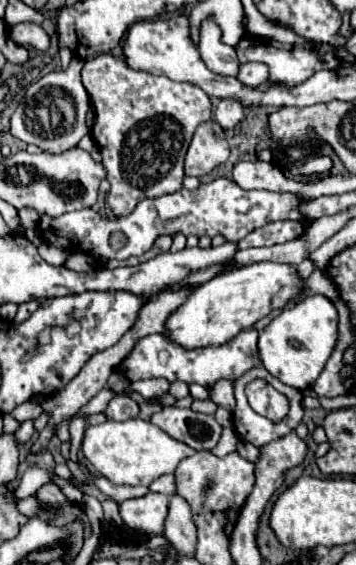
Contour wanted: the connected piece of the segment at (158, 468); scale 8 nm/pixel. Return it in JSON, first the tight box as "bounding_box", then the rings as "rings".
{"bounding_box":[83,417,195,485],"rings":[[[139,417],[121,423],[105,421],[101,425],[87,427],[83,437],[85,459],[101,475],[105,475],[111,483],[117,485],[151,485],[151,481],[155,481],[157,477],[173,473],[179,461],[191,453],[195,453],[191,447],[169,437],[163,429]]]}

